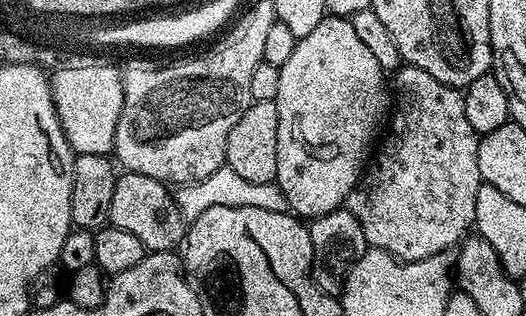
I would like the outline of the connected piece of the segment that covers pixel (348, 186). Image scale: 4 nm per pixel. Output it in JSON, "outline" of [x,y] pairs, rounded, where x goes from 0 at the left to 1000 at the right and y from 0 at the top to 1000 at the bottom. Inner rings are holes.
{"outline":[[[618,51],[587,111],[567,120],[557,174],[530,209],[534,263],[521,326],[527,339],[527,554],[523,573],[542,617],[548,665],[570,693],[597,693],[646,658],[658,639],[702,509],[698,468],[740,358],[740,256],[709,161],[686,136],[679,98],[656,54]]]}

